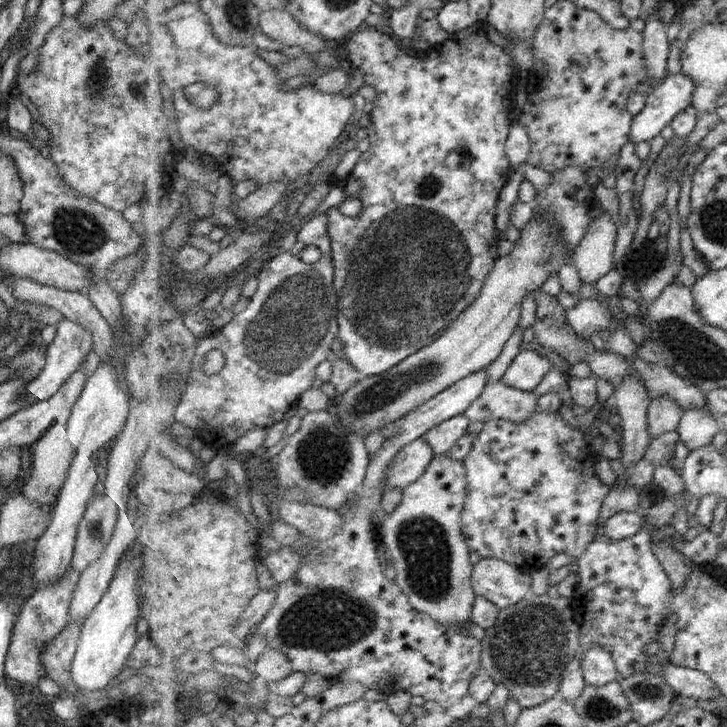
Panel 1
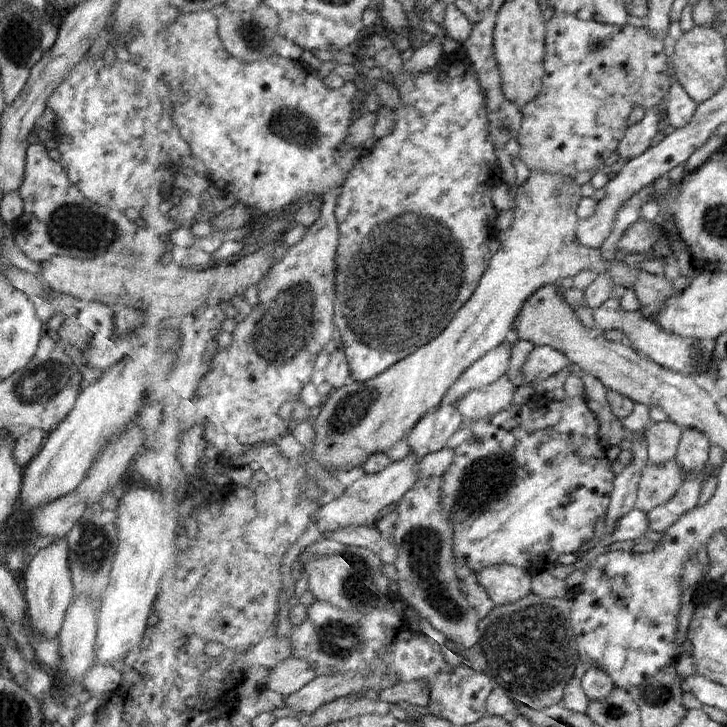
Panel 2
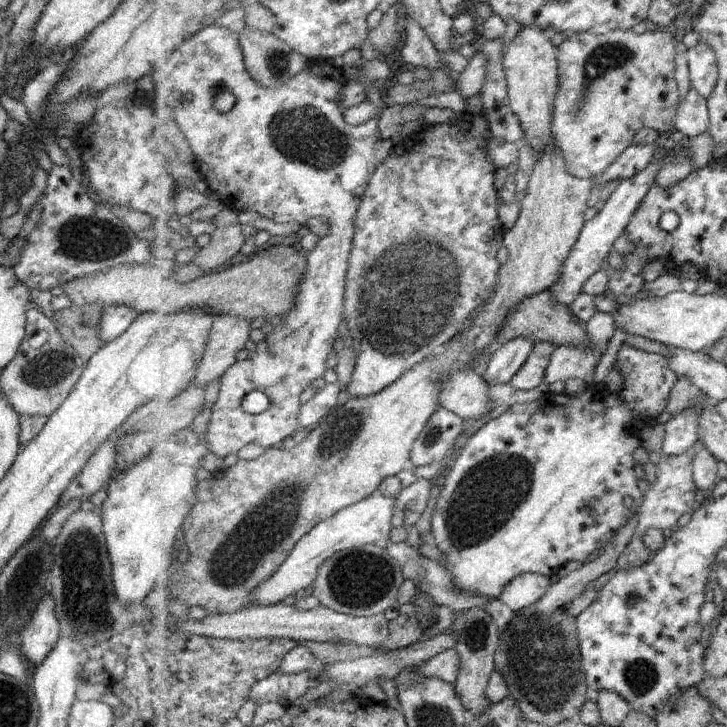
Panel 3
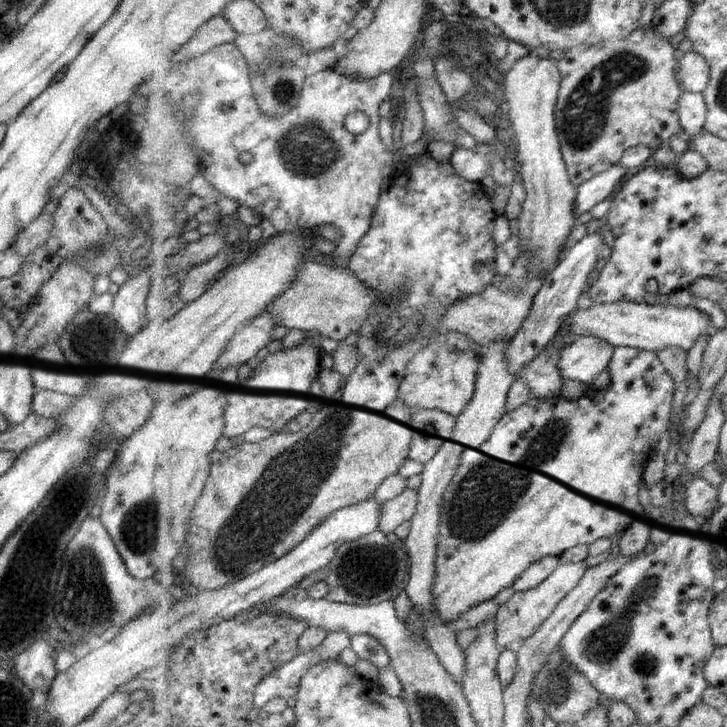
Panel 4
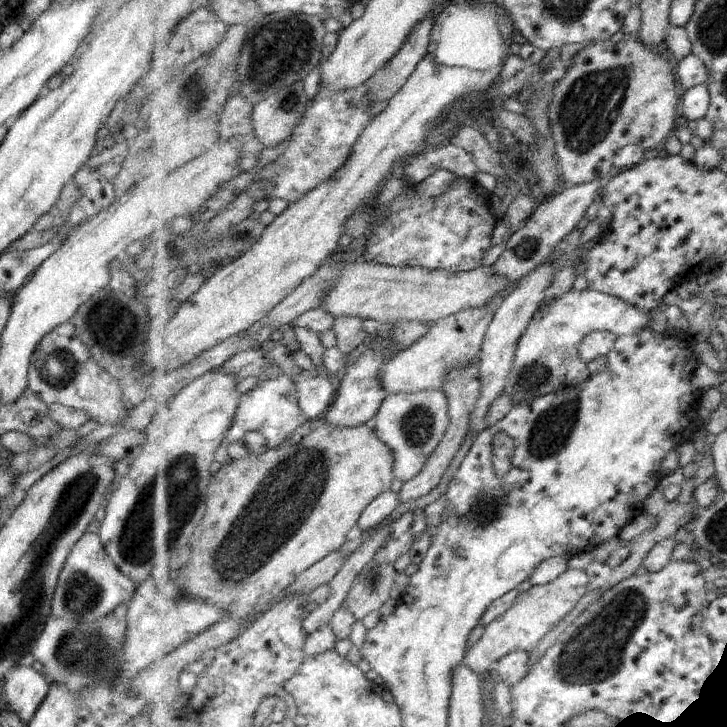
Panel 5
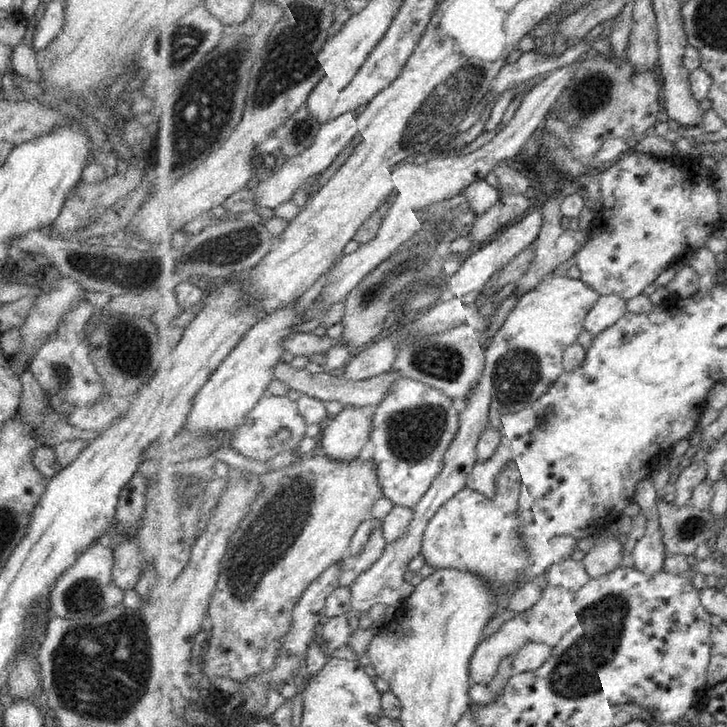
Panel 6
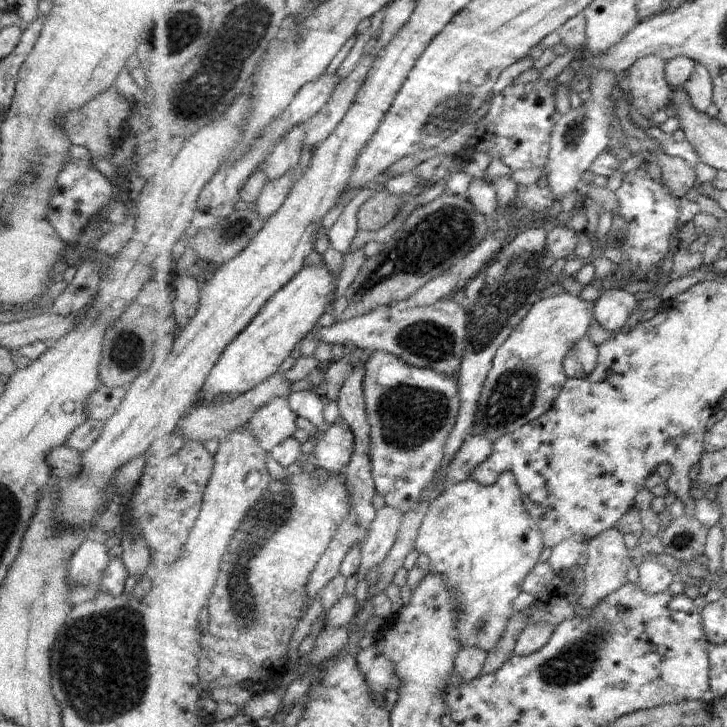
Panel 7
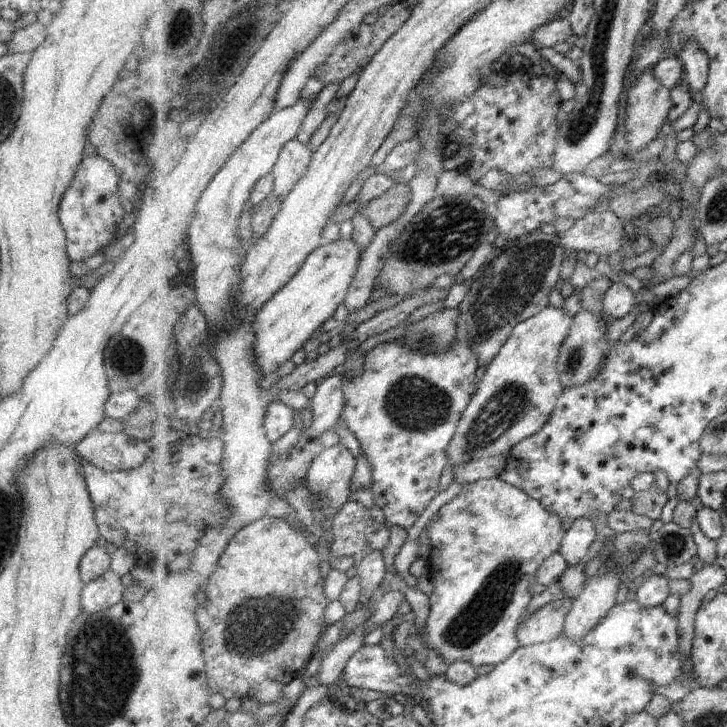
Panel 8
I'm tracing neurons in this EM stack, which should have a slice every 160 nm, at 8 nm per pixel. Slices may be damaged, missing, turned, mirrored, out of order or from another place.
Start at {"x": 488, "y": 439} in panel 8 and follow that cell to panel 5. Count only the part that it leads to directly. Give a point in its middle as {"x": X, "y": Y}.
{"x": 554, "y": 339}

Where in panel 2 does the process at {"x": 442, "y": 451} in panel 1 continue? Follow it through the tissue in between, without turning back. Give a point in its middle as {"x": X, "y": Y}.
{"x": 432, "y": 434}

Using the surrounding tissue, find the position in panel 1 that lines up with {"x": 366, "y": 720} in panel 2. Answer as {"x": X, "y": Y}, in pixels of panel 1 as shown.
{"x": 350, "y": 706}

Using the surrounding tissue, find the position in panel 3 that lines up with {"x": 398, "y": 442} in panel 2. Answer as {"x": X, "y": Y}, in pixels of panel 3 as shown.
{"x": 407, "y": 449}

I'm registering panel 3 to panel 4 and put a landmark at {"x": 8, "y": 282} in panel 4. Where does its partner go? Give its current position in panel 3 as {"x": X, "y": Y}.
{"x": 12, "y": 266}

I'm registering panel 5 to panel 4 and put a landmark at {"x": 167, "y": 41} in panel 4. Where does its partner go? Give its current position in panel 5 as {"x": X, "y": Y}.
{"x": 168, "y": 37}

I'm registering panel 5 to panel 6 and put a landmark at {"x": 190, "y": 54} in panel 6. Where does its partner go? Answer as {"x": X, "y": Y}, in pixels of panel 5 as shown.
{"x": 185, "y": 45}

